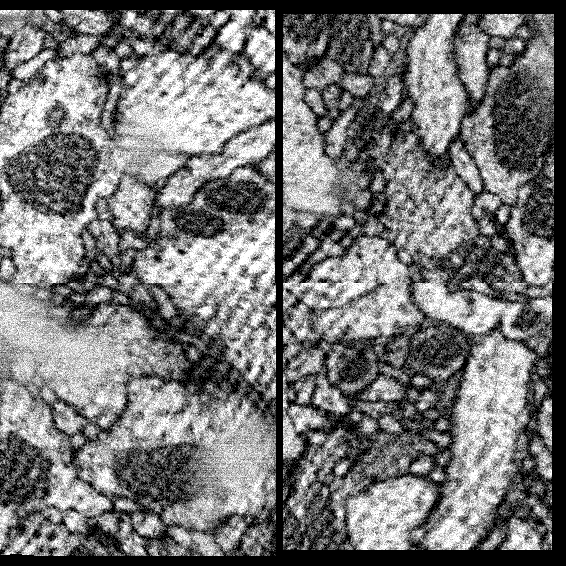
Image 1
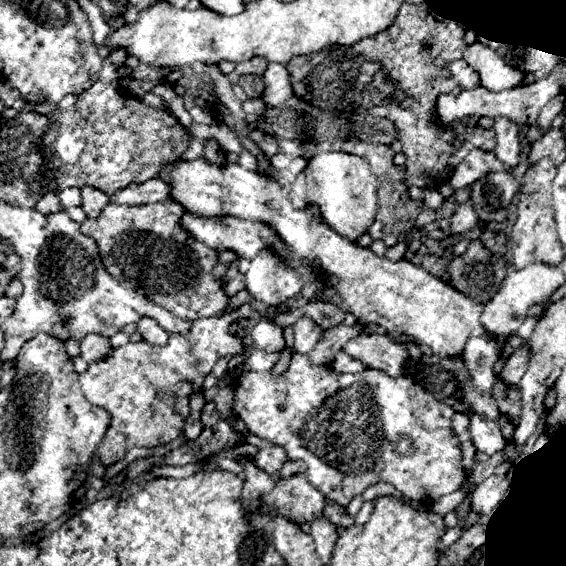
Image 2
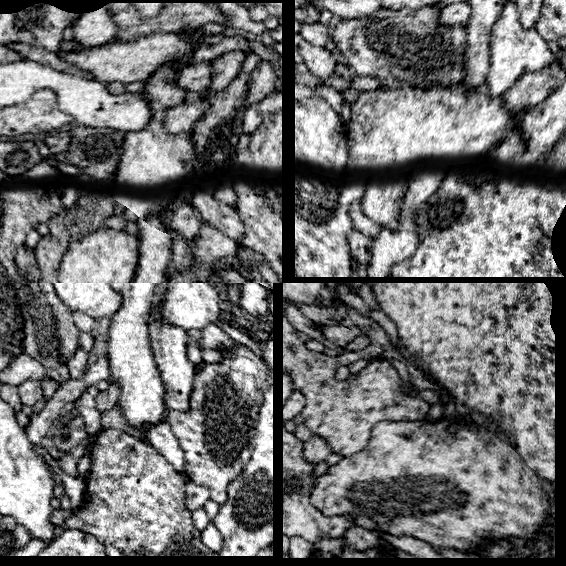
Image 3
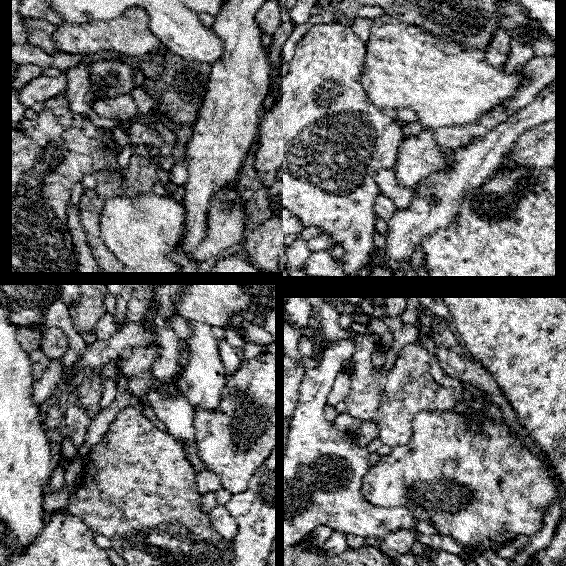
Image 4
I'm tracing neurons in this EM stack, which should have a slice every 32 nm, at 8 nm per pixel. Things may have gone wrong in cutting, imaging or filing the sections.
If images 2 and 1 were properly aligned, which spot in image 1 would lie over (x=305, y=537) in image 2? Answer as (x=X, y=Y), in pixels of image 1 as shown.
(x=171, y=180)

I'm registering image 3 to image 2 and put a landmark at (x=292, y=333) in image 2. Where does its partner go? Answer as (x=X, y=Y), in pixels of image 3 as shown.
(x=217, y=258)

